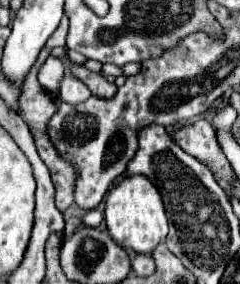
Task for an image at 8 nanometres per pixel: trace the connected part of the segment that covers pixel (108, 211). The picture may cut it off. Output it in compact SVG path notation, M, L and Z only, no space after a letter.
M141 174L131 176L131 178L123 178L107 194L107 198L105 198L105 224L107 224L111 238L119 246L129 248L137 254L147 254L147 256L151 256L151 252L153 252L153 248L157 248L157 244L165 242L167 230L169 230L169 222L165 216L161 196L159 196L157 188Z

